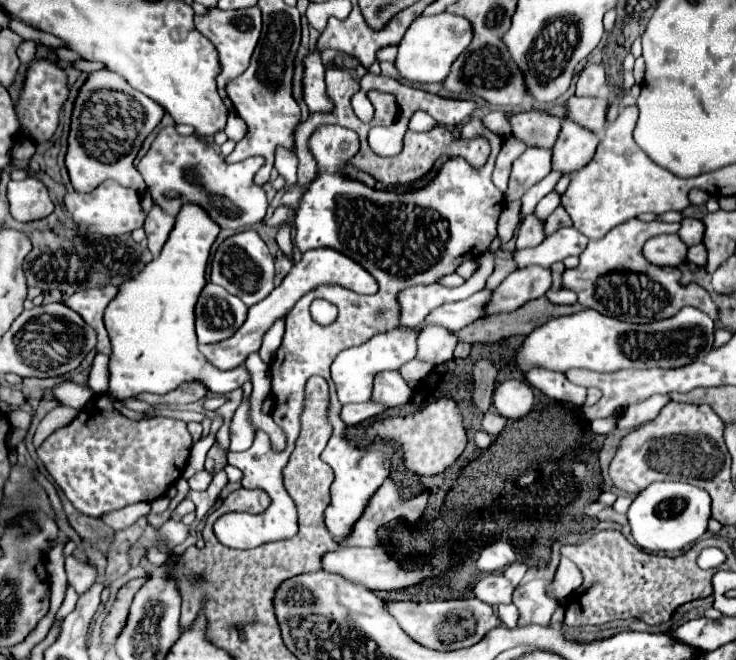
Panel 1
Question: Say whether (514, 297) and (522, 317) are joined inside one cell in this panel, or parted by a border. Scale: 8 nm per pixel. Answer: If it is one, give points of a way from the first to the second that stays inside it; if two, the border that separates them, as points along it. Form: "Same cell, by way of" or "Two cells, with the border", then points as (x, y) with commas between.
Two cells, with the border (483, 316), (487, 317), (514, 312), (523, 304), (529, 302), (529, 300), (536, 300), (545, 295)

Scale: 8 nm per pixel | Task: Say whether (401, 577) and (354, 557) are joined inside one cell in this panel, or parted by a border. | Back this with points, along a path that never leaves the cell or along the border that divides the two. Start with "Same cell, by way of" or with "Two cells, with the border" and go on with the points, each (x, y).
Same cell, by way of (373, 573)

